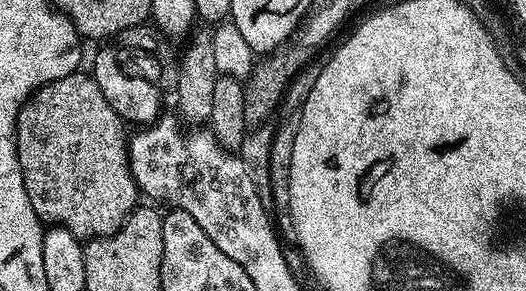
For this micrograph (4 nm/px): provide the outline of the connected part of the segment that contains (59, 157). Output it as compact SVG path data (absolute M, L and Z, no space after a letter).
M84 72L62 76L58 80L47 82L46 85L36 90L30 98L27 98L16 117L16 151L18 152L18 164L22 168L22 180L26 188L26 196L30 196L30 204L41 223L66 228L72 235L81 240L105 238L114 232L118 232L118 228L132 215L133 210L138 205L136 181L128 167L128 138L126 133L124 134L124 130L126 130L125 123L121 122L120 117L114 112L114 108L110 108L110 104L106 104L106 96L102 96L102 91L99 90L96 81Z

